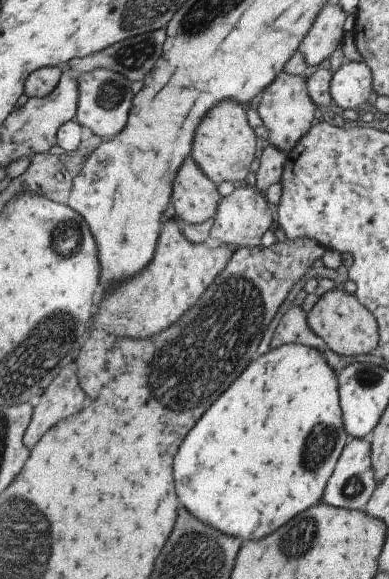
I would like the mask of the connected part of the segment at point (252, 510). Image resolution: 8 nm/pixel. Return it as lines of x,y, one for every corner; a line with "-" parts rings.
296,343
276,348
270,347
266,353
262,354
262,357
258,357
246,369
246,373
242,373
242,377
218,399
218,403
214,403
214,409
206,412
193,431
186,436
186,445
182,445
182,449
178,451
178,457
174,461
178,497
180,497
182,505
186,509
190,509
190,513
194,513
194,517
204,521
206,525
214,525
218,531
222,531
230,537
242,537
242,541
258,541
258,539
278,531
280,527
284,527
292,517
300,515
302,511
323,501
330,476
337,468
338,456
348,439
349,435
342,427
340,407
338,407
338,372
328,365
324,353
320,349
314,349
313,346

